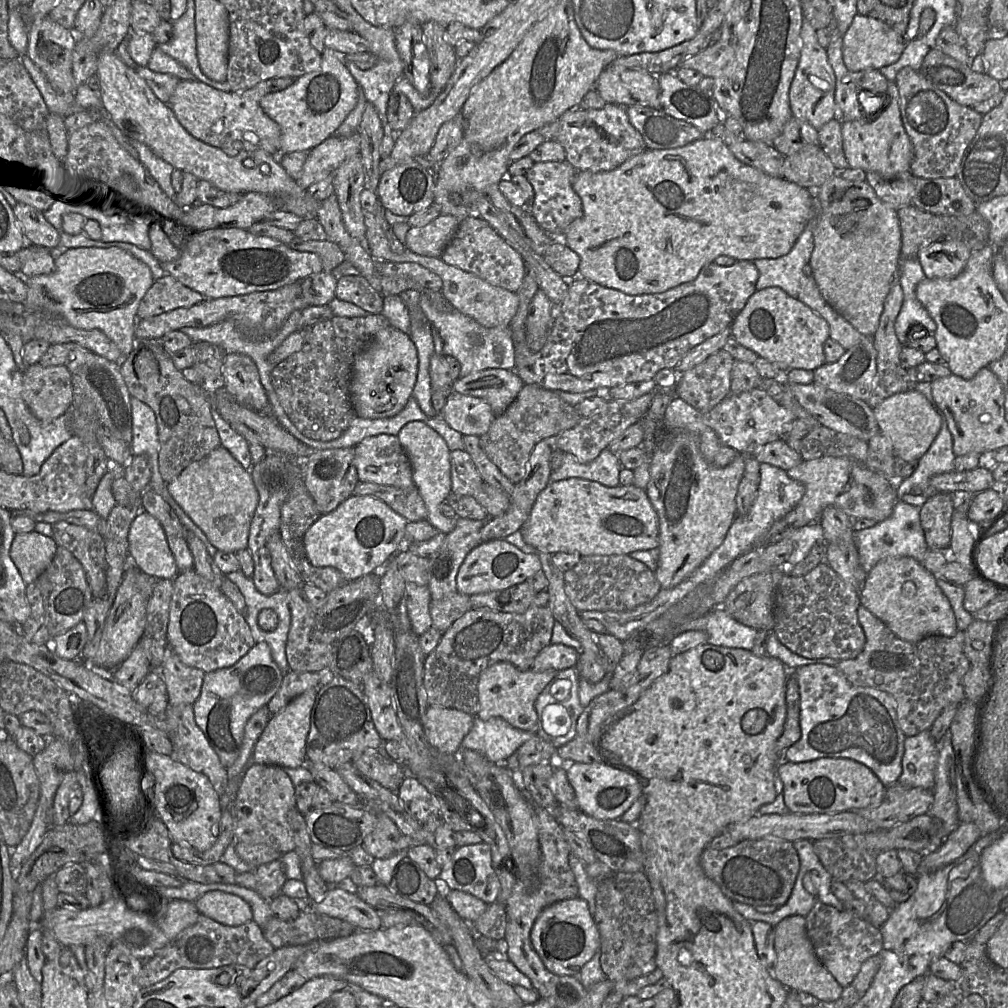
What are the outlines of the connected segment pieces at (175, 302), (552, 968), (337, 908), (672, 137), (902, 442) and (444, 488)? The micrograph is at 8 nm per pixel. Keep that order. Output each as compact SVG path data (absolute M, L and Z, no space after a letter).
M169 274L154 280L139 303L138 319L149 318L177 308L191 307L204 296Z
M569 898L546 907L535 920L530 940L548 971L559 976L578 976L581 968L600 948L601 938L587 902Z
M339 887L330 888L321 902L307 904L309 911L328 915L353 924L361 931L381 929L381 919L373 908L356 894Z
M639 105L625 109L629 122L640 133L647 149L679 148L704 136L693 125L666 114L662 109Z
M916 388L899 392L873 408L880 432L890 441L897 460L916 462L930 448L941 428L941 418L930 401Z
M411 421L397 434L398 440L412 467L412 477L427 508L426 520L441 533L451 532L458 517L448 518L440 513L439 506L451 492L450 450L444 439L424 421Z

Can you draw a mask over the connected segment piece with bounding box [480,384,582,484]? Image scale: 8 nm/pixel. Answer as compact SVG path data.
M524 384L513 402L494 419L487 433L480 436L480 445L490 461L513 484L517 484L526 474L535 445L573 428L581 418L576 407L563 401L556 391L535 384Z

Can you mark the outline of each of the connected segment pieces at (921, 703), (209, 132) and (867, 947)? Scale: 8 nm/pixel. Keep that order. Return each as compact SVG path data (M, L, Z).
M862 605L857 609L857 617L865 634L863 650L853 659L840 661L836 667L850 683L890 694L896 702L898 722L906 736L930 730L944 708L966 700L964 676L971 663L963 649L965 631L957 631L952 637L931 635L911 643L896 636Z
M271 78L243 91L221 91L198 80L180 80L168 103L180 124L195 138L218 147L238 151L263 150L271 155L280 153L281 128L261 108L260 100L268 93L286 89L294 83L294 78Z
M817 903L805 917L807 935L814 952L835 980L844 988L852 984L862 964L882 951L882 933L880 928L856 917L845 909L837 909L823 903Z

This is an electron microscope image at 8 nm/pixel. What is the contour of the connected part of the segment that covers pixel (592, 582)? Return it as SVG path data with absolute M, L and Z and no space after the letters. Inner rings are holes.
M628 554L581 556L578 563L564 572L565 592L578 612L628 611L651 601L661 590L656 575Z

